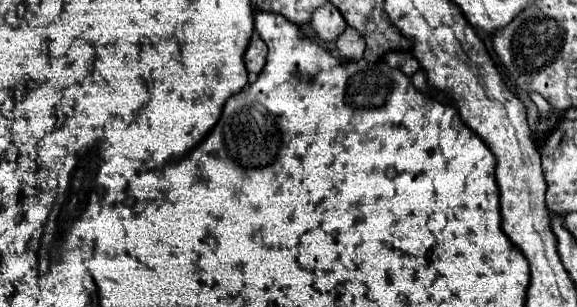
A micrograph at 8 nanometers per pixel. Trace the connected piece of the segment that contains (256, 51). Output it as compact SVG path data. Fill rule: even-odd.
M254 33L250 39L250 45L244 53L244 63L246 63L246 69L256 75L262 71L262 67L266 63L266 43L260 39L258 33Z

